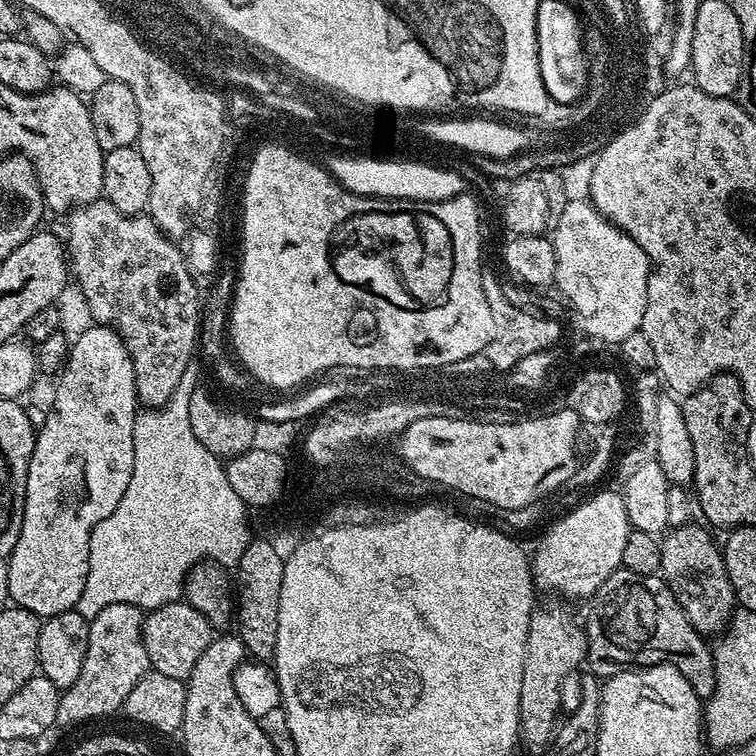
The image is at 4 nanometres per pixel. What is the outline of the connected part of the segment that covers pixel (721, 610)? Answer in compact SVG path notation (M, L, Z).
M689 522L681 528L672 528L660 540L659 575L668 583L686 618L690 618L701 636L712 638L712 635L715 637L727 629L738 605L732 583L726 574L721 545L715 544L711 536L713 533L707 527L704 528L699 528L696 522Z

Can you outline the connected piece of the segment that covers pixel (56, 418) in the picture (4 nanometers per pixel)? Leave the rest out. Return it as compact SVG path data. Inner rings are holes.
M91 327L71 341L67 360L58 376L56 393L52 396L52 409L44 425L39 425L26 478L22 530L12 555L7 557L9 601L41 618L75 609L90 570L90 534L102 518L114 514L114 506L122 502L122 494L126 494L126 486L130 486L130 474L134 474L134 422L138 401L132 355L113 328Z

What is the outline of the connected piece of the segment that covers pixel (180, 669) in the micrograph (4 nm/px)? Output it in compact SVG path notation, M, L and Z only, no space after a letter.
M186 602L151 609L144 617L144 645L148 663L151 671L166 674L166 678L187 681L194 670L194 662L202 658L202 650L206 650L213 639L214 630L208 625L208 619Z

